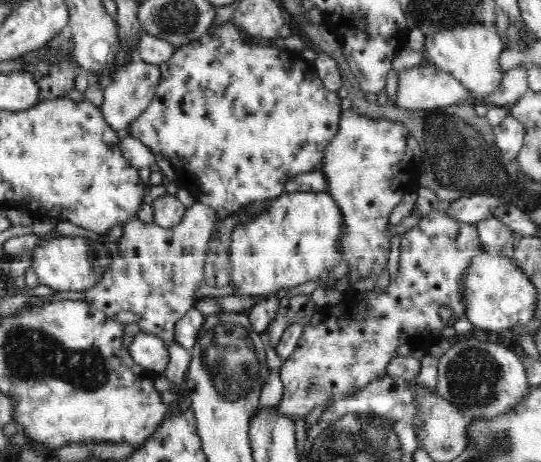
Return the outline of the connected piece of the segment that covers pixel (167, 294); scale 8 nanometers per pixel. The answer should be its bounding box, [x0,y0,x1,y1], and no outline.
[82,201,217,348]

